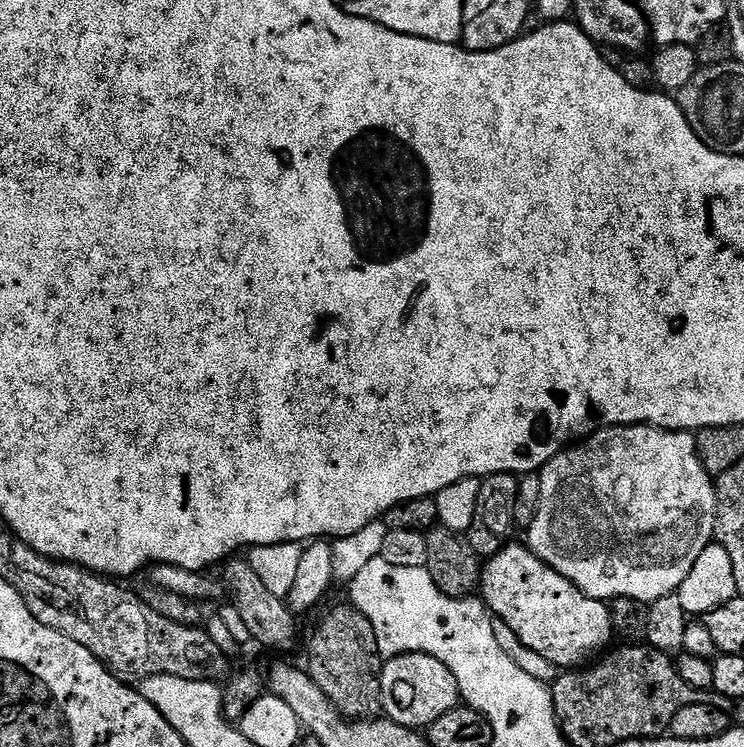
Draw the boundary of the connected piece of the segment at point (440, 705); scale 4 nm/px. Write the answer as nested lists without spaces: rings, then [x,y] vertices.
[[[405,652],[402,656],[391,657],[381,667],[380,706],[383,715],[395,724],[424,730],[460,703],[460,691],[454,674],[450,674],[450,670],[446,670],[438,658],[425,652]]]

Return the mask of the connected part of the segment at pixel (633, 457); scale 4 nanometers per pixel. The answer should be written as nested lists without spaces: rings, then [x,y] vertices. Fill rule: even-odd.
[[[623,424],[617,428],[600,428],[591,436],[559,452],[549,464],[540,469],[539,476],[541,497],[538,498],[533,522],[526,529],[526,543],[542,562],[546,562],[558,574],[562,574],[562,578],[574,582],[578,590],[595,600],[611,602],[618,596],[625,596],[647,606],[653,600],[679,593],[686,574],[690,574],[694,562],[698,562],[698,554],[702,554],[702,550],[706,550],[706,546],[713,543],[716,535],[716,485],[698,458],[696,438],[691,432],[667,432],[664,428],[651,428],[648,424]]]

